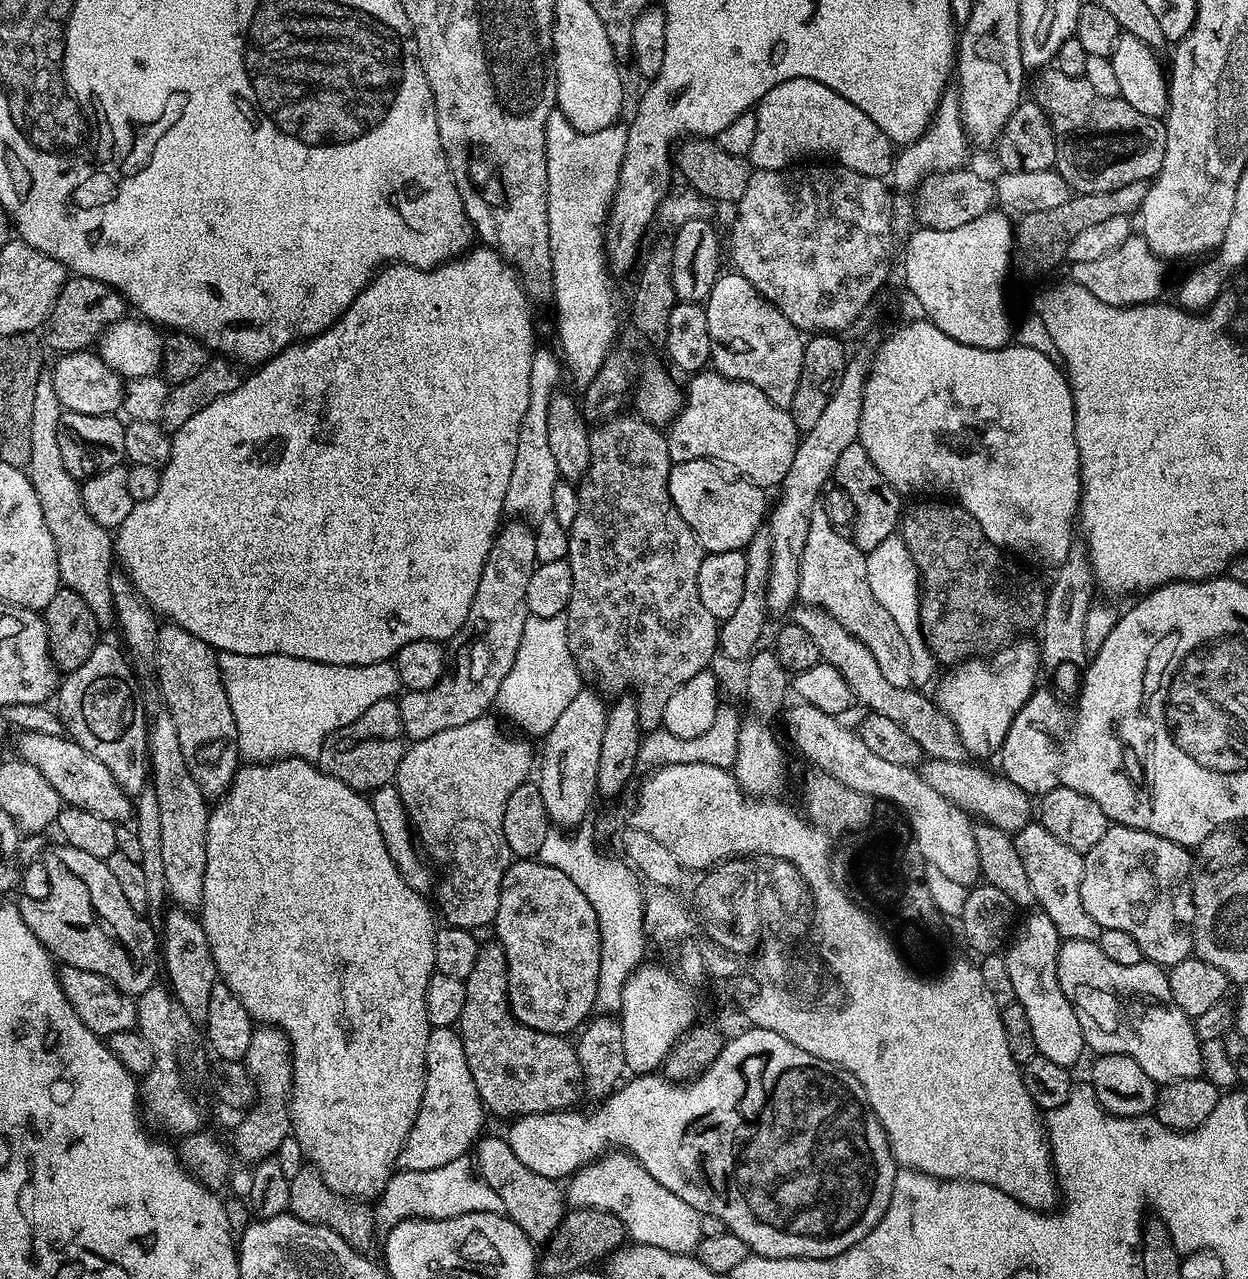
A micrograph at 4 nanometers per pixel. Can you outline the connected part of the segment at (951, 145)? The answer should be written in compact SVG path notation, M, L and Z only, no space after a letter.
M946 94L941 98L932 121L928 123L928 129L912 144L903 145L895 153L892 162L892 174L890 184L897 193L915 193L920 183L935 172L949 172L955 168L963 168L969 163L968 148L970 141L960 113L960 98L956 94Z

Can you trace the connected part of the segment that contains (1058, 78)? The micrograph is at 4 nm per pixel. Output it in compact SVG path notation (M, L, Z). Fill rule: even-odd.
M1055 66L1045 67L1037 76L1030 92L1036 95L1035 103L1048 115L1056 135L1054 171L1066 178L1073 193L1109 192L1158 175L1166 154L1166 128L1157 117L1138 114L1130 102L1098 94L1090 82L1062 74Z

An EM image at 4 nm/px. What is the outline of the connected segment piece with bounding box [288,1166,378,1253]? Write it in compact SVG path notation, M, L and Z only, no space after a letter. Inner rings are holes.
M305 1166L298 1171L293 1180L290 1180L290 1202L288 1212L302 1218L302 1222L310 1222L318 1226L326 1226L338 1234L353 1248L355 1252L367 1253L372 1239L378 1233L376 1213L371 1203L359 1198L343 1196L341 1192L330 1190L326 1182L320 1177L320 1171L314 1166Z

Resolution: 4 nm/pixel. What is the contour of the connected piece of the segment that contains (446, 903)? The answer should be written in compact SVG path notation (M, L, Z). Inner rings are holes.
M485 714L478 717L474 722L466 722L466 726L454 726L450 730L442 730L442 734L430 734L430 738L415 741L405 751L402 762L398 766L394 777L396 789L400 792L404 804L408 807L408 814L412 822L413 829L424 831L424 840L432 847L432 852L438 859L444 863L444 877L439 877L438 883L435 885L436 900L440 903L440 912L444 915L443 923L453 928L467 928L469 930L477 930L476 928L484 928L493 923L498 914L498 906L500 905L500 891L502 890L502 878L506 874L509 864L512 863L514 857L510 846L506 846L506 834L502 830L502 814L506 814L506 801L510 798L510 794L514 794L514 790L518 790L518 786L522 786L534 772L534 752L532 756L532 748L528 744L519 744L516 740L507 740L504 732L500 729L498 721L492 717L492 714Z

